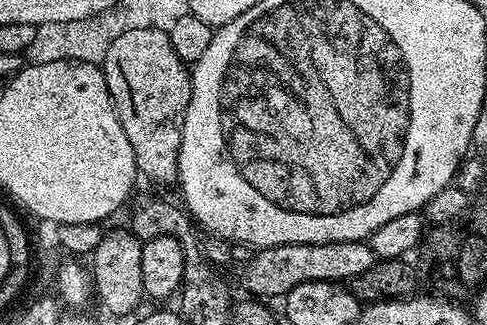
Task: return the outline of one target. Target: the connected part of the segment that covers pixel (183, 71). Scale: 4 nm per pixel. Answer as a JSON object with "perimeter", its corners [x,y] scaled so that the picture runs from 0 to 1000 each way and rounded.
{"perimeter":[[[322,86],[273,89],[253,98],[228,132],[207,215],[220,243],[232,323],[244,354],[253,403],[277,465],[283,529],[322,563],[351,563],[366,554],[366,477],[372,471],[374,391],[382,335],[390,323],[394,234],[382,191],[368,182],[351,142],[345,98]]]}

